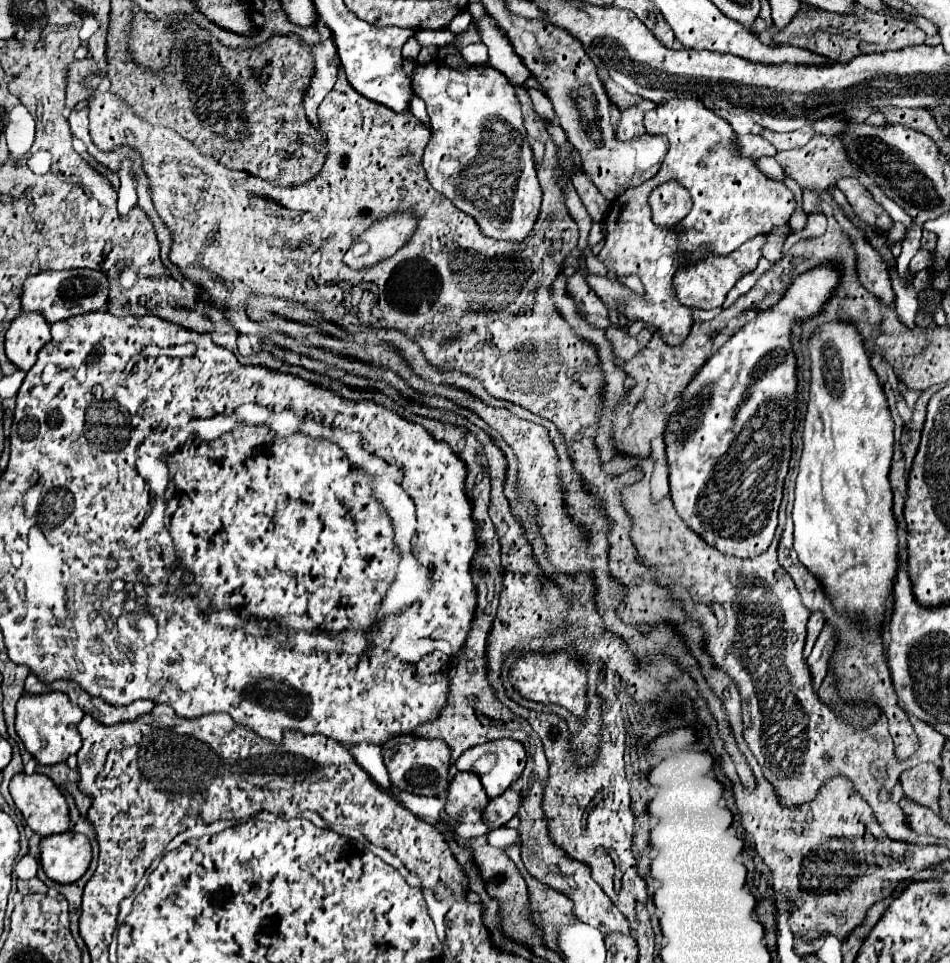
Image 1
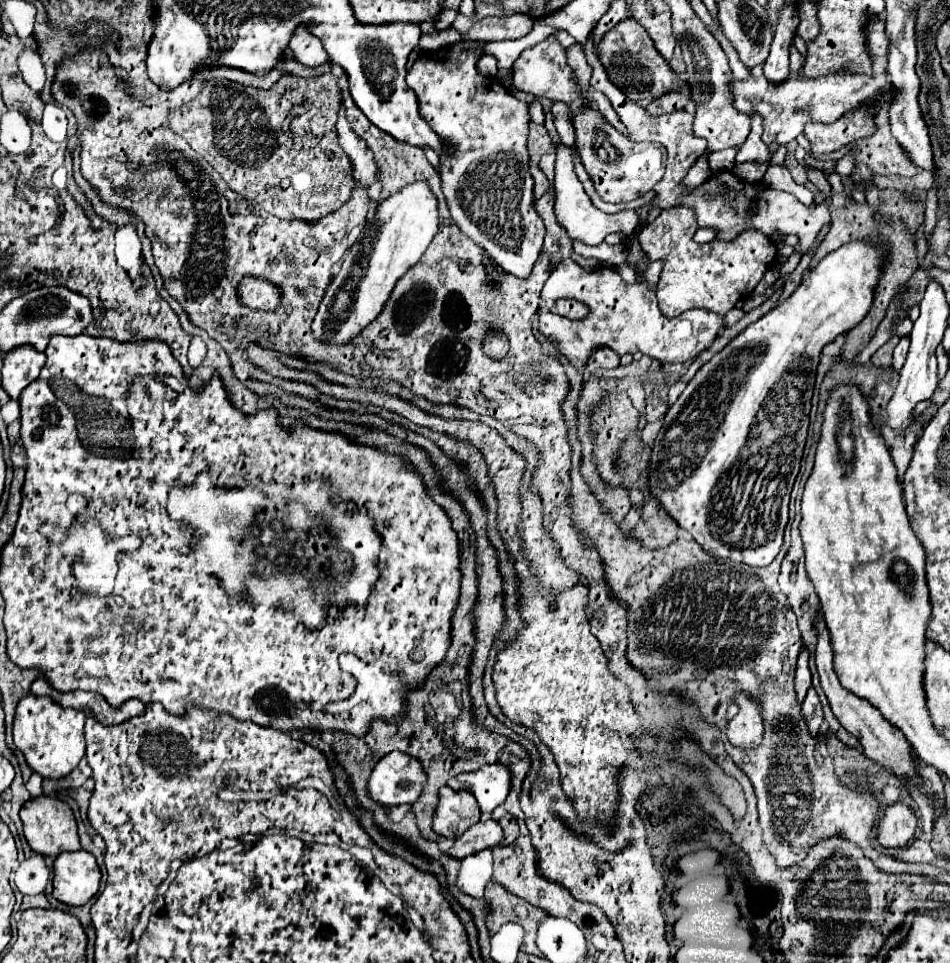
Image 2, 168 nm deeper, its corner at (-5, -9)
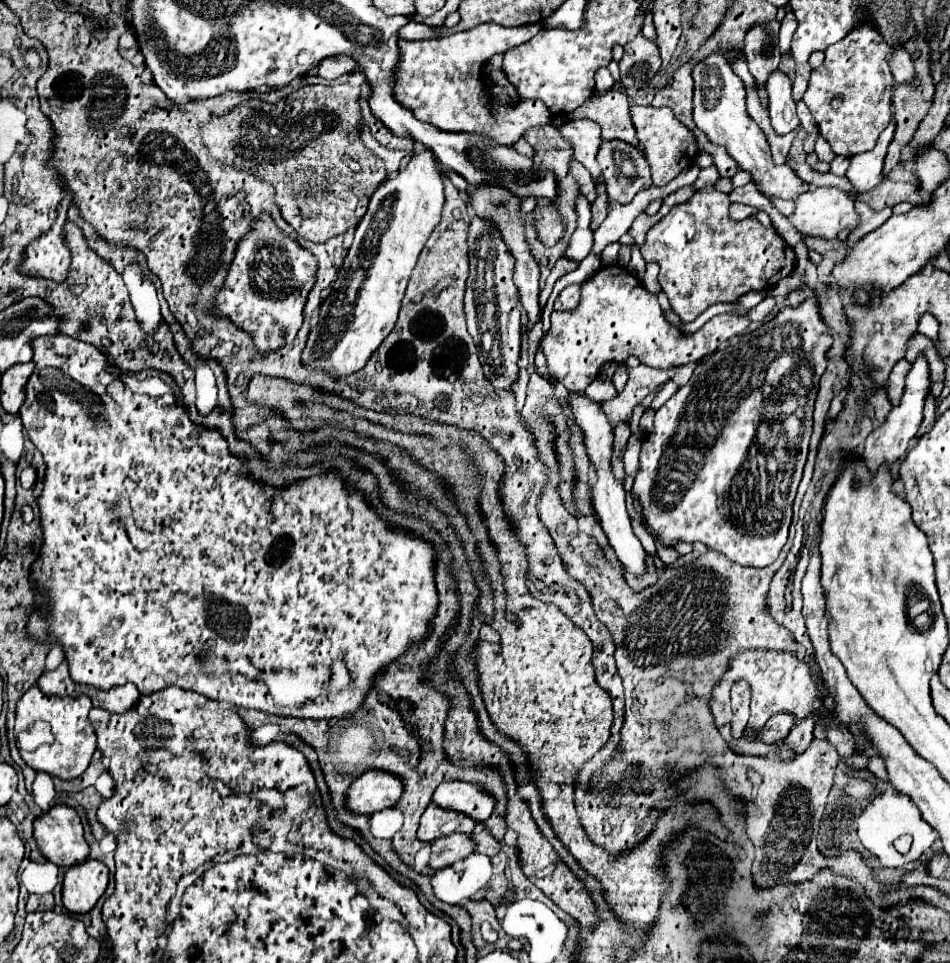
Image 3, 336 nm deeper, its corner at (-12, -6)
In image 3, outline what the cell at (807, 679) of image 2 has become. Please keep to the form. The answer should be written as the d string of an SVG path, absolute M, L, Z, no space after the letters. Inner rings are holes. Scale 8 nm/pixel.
M775 714L763 728L761 728L761 742L765 744L775 744L785 740L785 736L791 730L791 722L793 718L789 718L787 714Z

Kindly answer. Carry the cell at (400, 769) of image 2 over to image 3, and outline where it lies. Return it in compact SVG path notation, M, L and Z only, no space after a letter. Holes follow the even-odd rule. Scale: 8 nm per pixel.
M369 770L363 772L347 790L345 790L345 808L351 814L375 814L379 810L391 808L403 794L403 784L397 776Z

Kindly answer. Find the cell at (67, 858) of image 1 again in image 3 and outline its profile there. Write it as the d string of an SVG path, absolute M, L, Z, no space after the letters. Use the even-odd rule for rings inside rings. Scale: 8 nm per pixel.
M85 860L65 872L63 906L73 914L87 914L105 894L109 870L99 860Z

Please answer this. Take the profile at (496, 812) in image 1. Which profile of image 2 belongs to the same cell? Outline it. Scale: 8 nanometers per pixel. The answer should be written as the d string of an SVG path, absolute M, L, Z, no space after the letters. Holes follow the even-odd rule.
M488 819L472 825L462 837L456 837L452 841L442 843L440 847L448 851L452 857L468 857L472 853L478 853L482 849L492 849L504 839L504 831L498 819Z

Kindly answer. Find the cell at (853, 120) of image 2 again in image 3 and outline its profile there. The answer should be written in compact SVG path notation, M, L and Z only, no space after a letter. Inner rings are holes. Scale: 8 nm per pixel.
M861 24L849 36L825 50L825 62L811 72L809 88L803 102L809 106L819 134L829 142L837 156L855 156L873 150L879 134L891 120L891 94L893 76L889 70L891 50L881 34L871 24ZM839 96L843 102L833 110L831 100Z

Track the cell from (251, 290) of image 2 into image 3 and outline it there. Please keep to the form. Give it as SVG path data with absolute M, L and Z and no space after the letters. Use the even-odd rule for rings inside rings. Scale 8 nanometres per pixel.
M259 214L253 218L249 234L237 242L237 254L229 264L229 274L225 276L217 298L211 302L211 312L217 318L229 318L247 332L261 356L273 354L295 340L295 334L303 324L307 294L315 284L315 272L317 258L287 234L281 234L269 214Z

